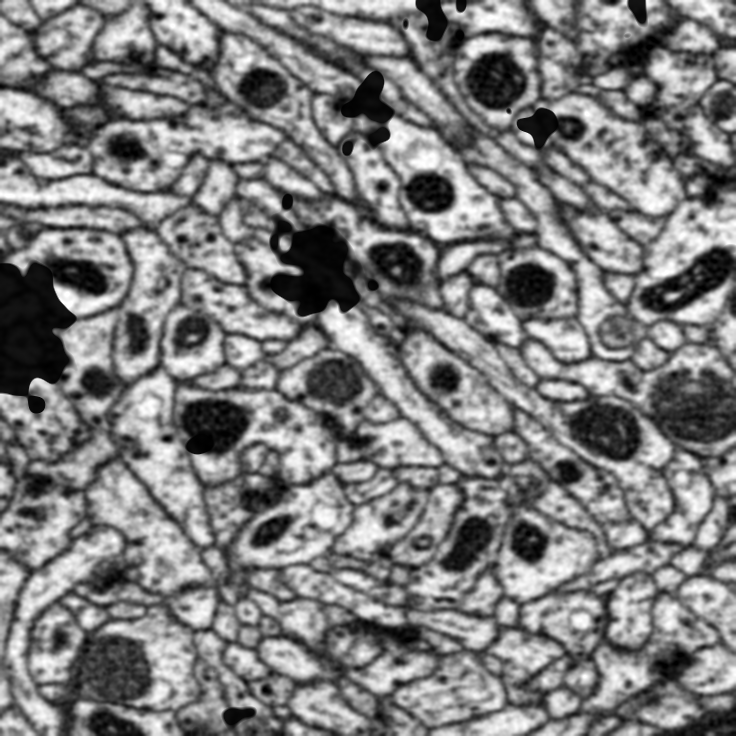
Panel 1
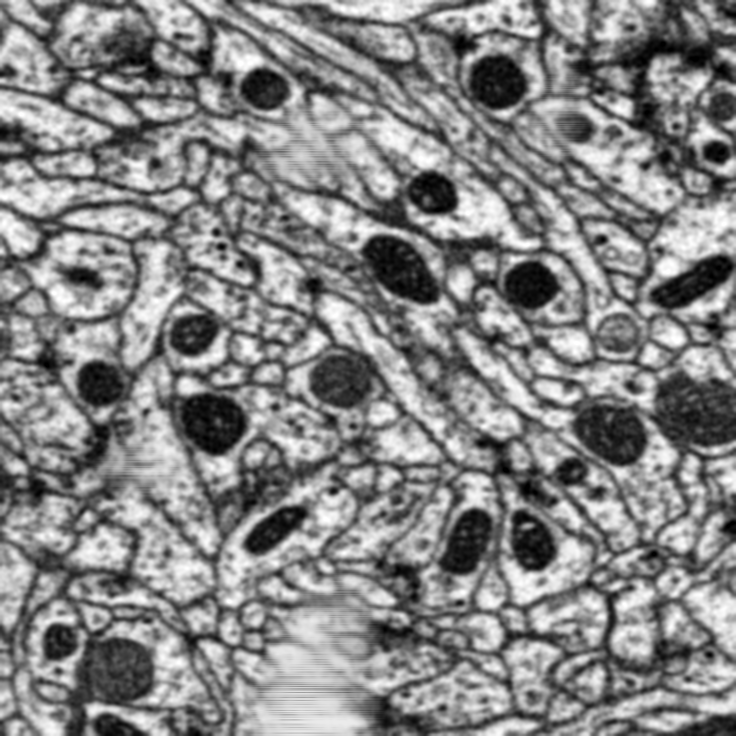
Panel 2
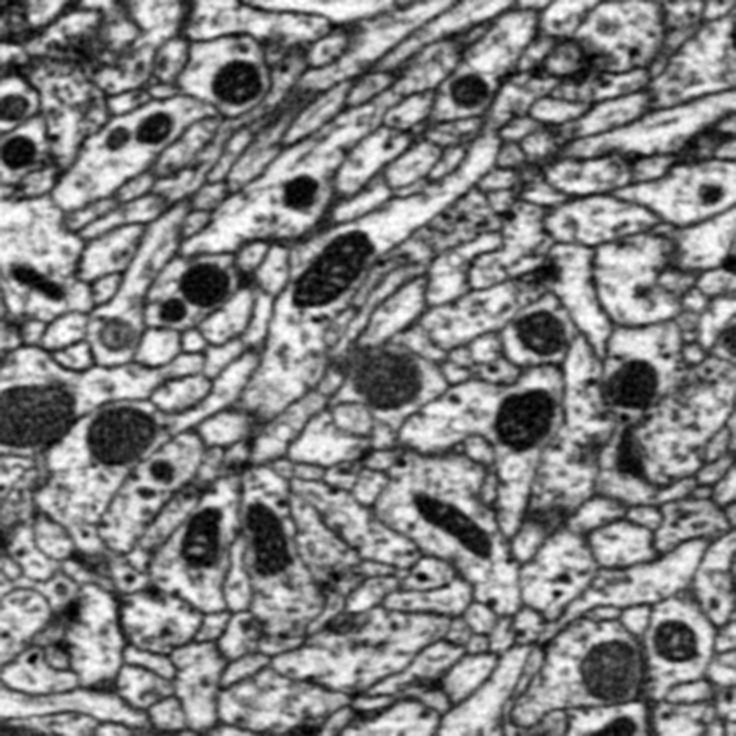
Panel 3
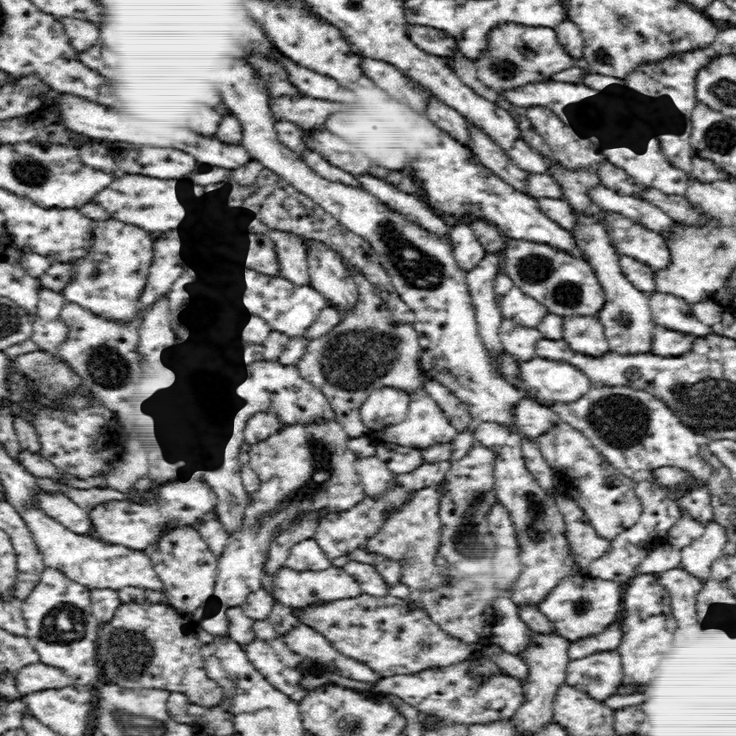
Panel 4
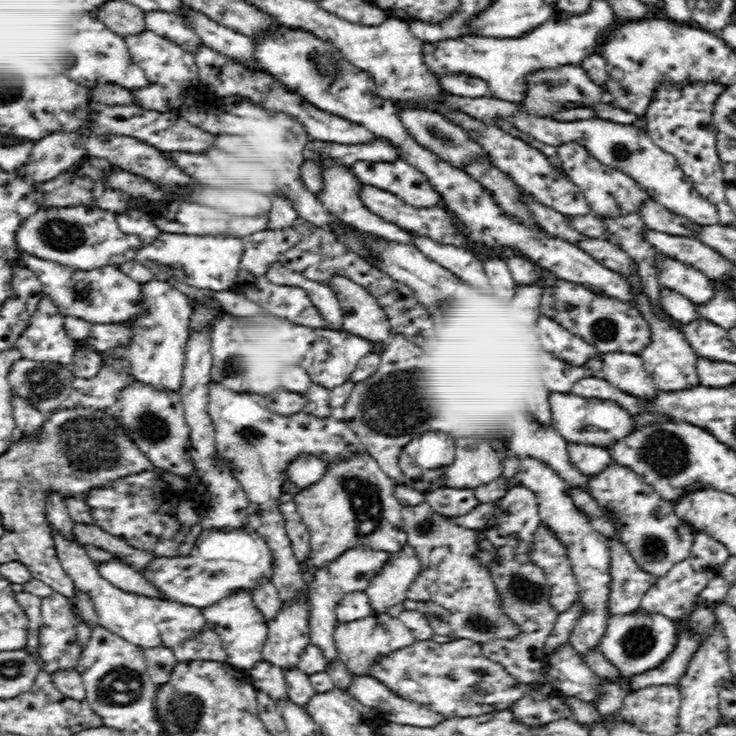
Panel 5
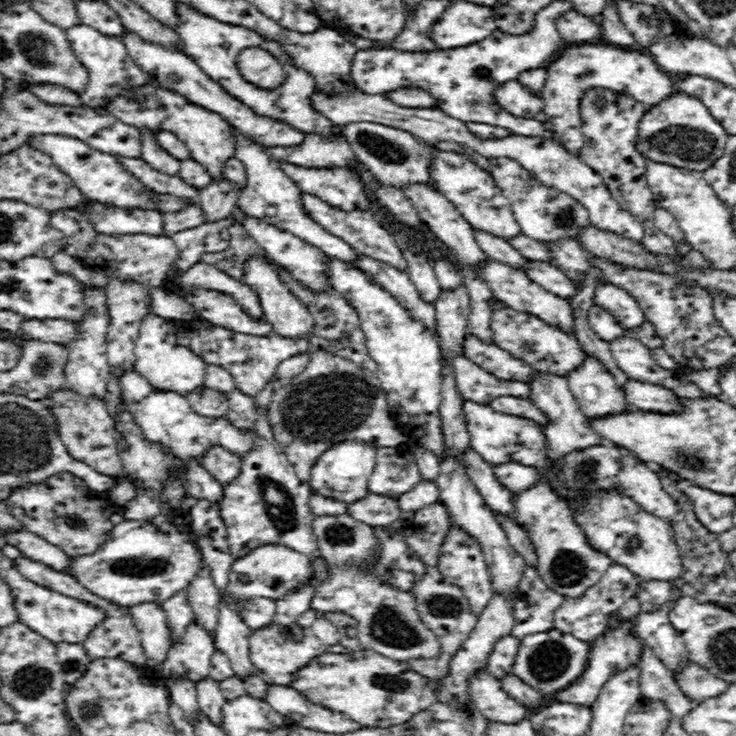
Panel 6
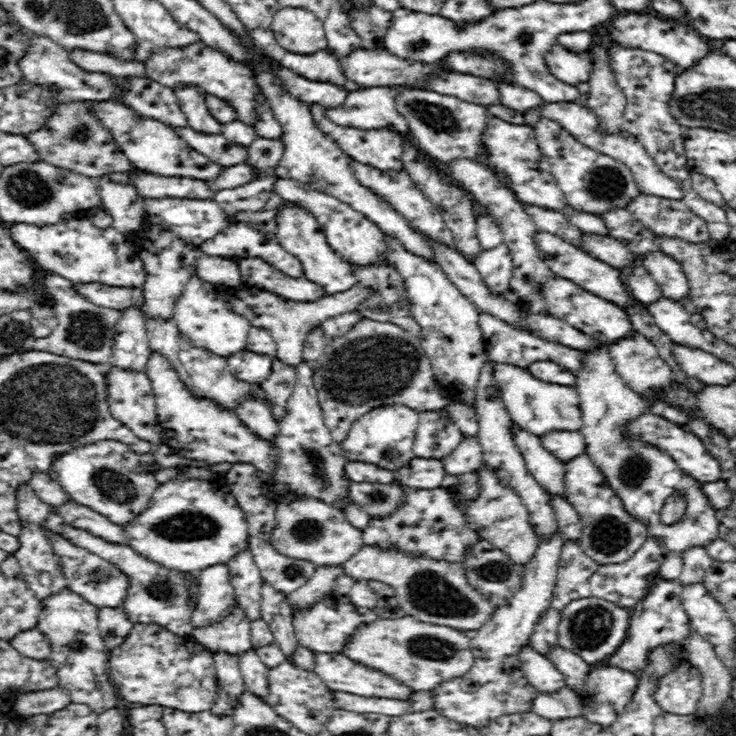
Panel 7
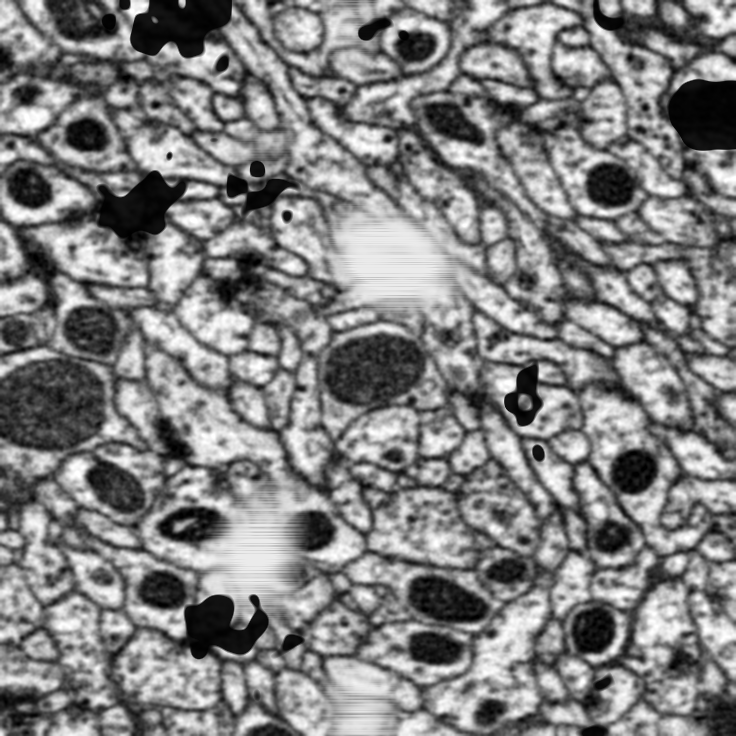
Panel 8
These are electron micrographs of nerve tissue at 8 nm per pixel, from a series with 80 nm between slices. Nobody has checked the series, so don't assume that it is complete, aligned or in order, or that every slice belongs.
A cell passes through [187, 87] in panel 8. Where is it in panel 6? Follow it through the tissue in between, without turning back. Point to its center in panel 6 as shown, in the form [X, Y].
[152, 152]

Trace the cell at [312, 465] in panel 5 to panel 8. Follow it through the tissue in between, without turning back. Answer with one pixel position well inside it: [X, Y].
[248, 402]

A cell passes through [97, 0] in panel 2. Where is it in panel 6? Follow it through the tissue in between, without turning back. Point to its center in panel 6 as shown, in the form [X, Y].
[61, 11]

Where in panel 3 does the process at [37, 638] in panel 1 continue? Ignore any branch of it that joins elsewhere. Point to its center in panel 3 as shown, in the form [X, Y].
[679, 643]

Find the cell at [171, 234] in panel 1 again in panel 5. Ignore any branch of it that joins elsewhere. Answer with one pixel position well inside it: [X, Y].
[262, 249]

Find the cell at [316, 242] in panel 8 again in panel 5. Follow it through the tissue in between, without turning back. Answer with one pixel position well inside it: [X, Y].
[363, 315]

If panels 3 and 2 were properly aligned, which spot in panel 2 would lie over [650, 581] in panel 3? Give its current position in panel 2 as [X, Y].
[85, 581]

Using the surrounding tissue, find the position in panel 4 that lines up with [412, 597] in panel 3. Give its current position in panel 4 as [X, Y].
[324, 580]

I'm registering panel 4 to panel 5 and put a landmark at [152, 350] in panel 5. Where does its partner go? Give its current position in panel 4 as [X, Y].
[116, 291]

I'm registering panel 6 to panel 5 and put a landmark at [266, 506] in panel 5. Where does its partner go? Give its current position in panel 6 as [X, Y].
[180, 506]

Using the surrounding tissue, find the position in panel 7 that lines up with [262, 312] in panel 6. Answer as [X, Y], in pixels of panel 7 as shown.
[301, 276]

